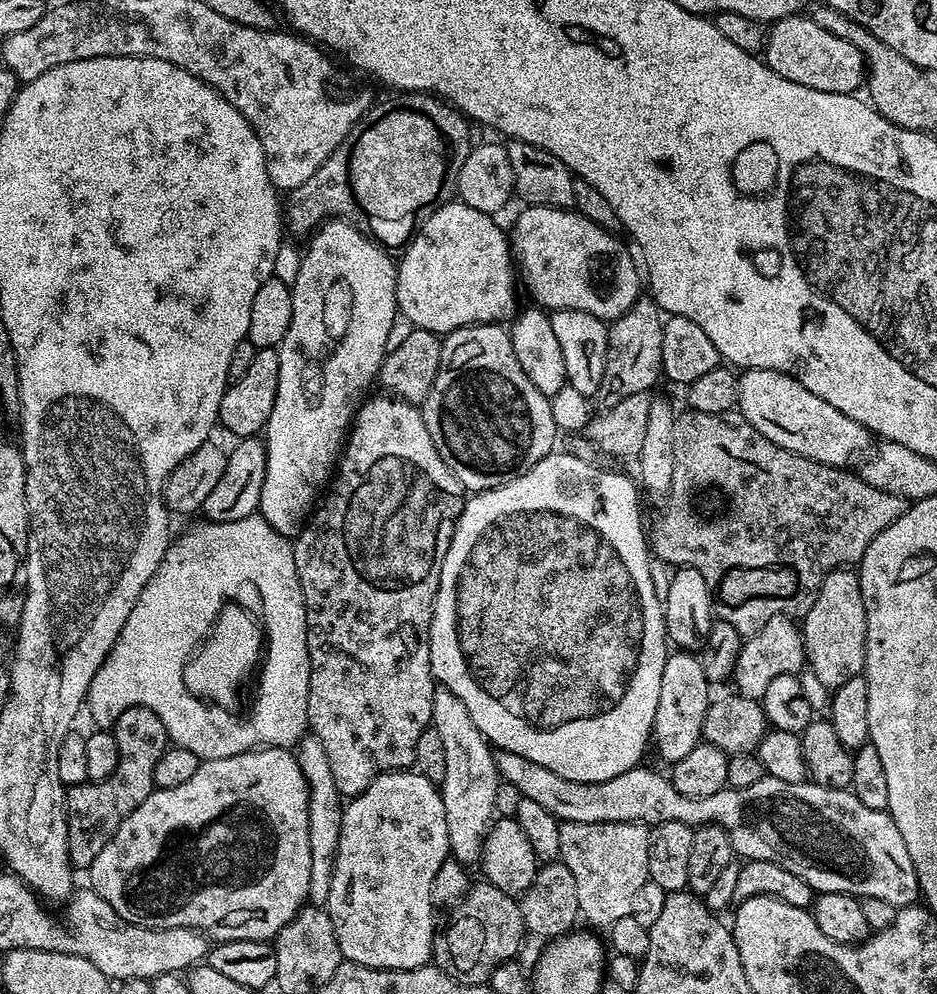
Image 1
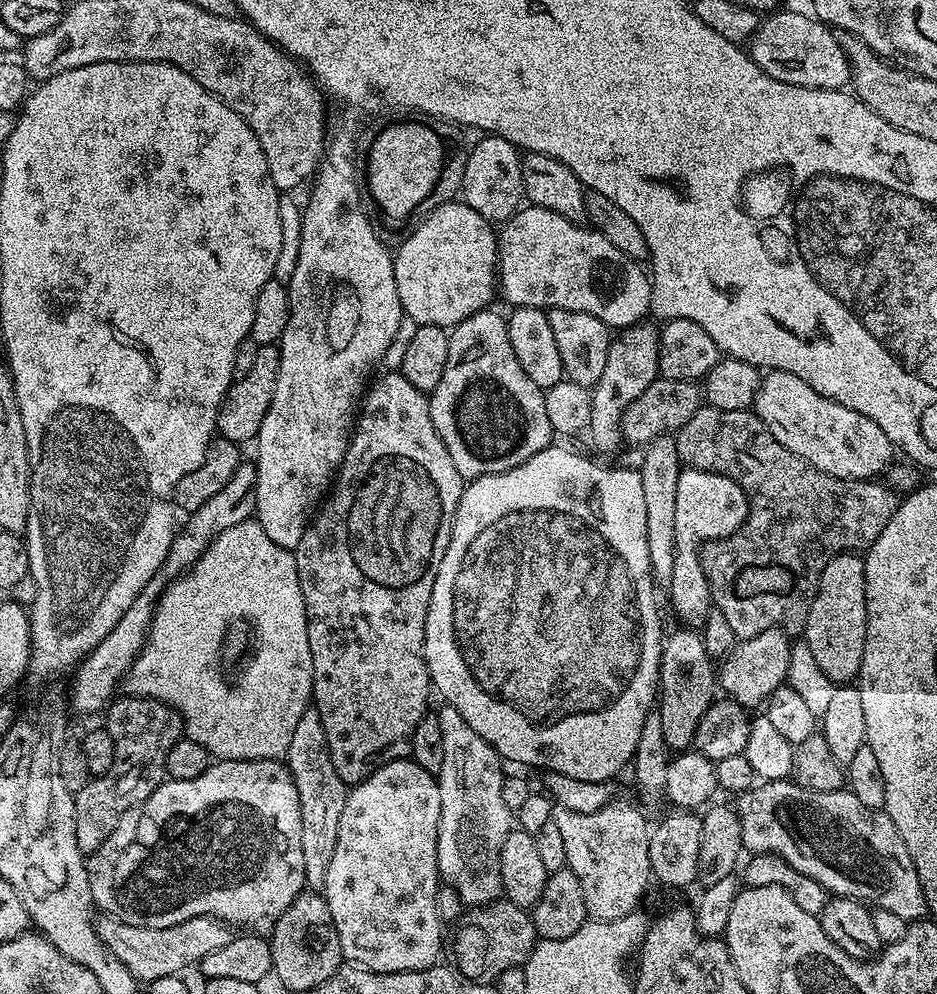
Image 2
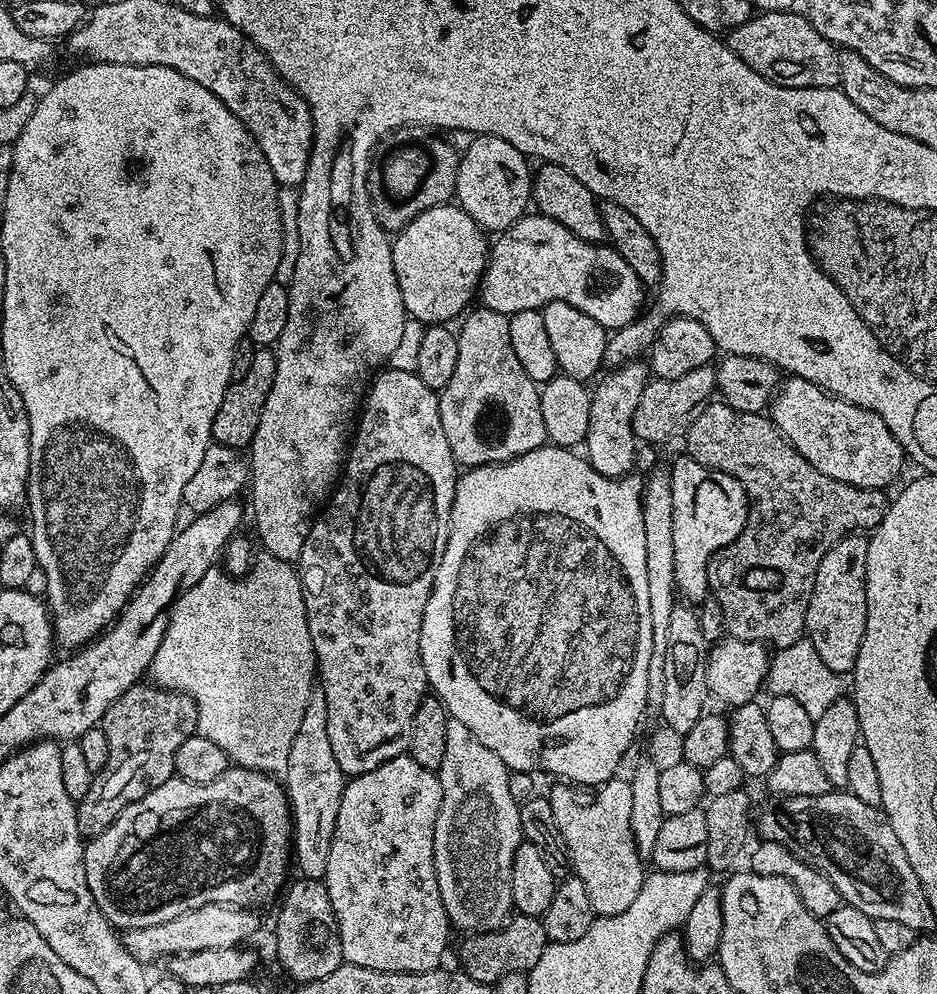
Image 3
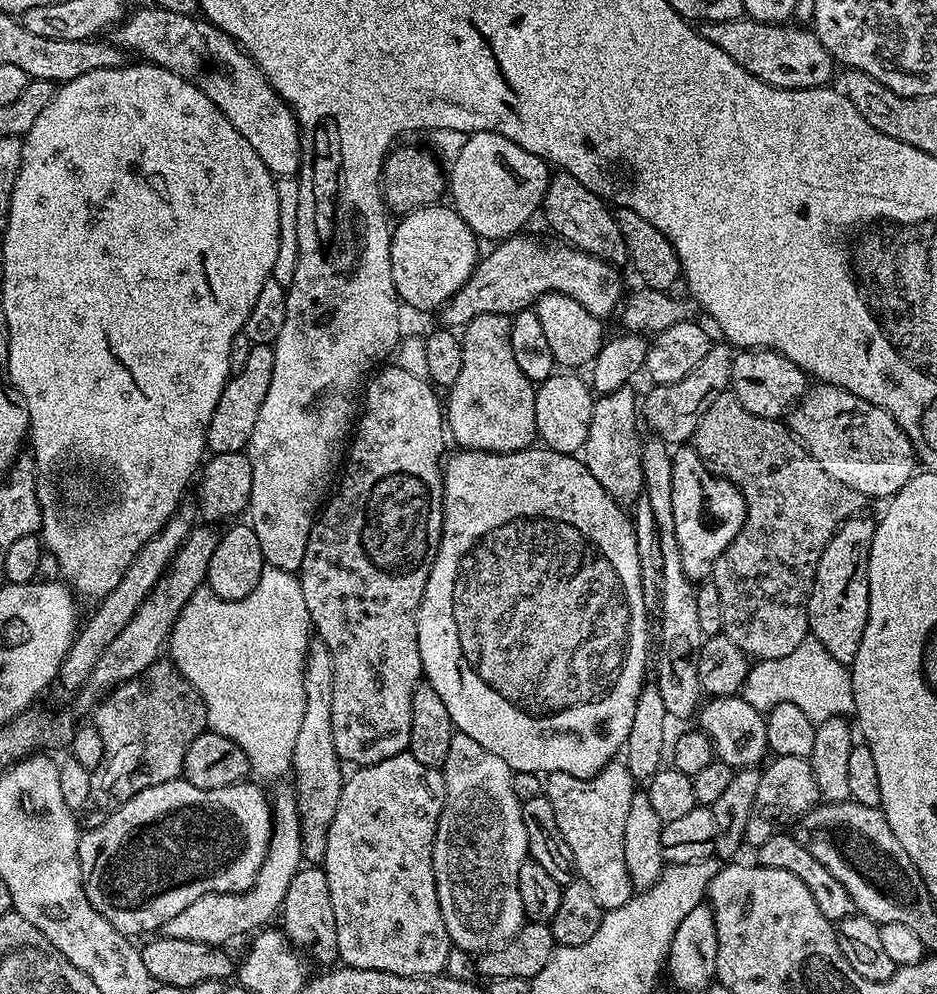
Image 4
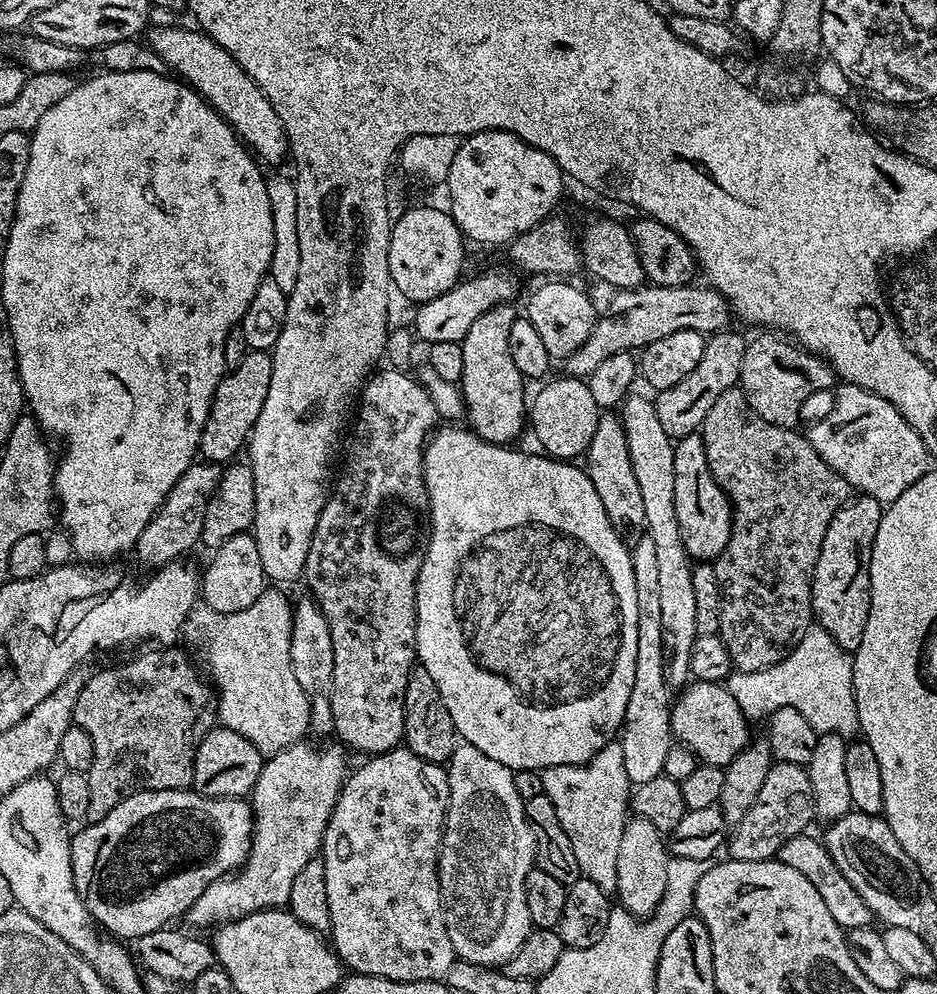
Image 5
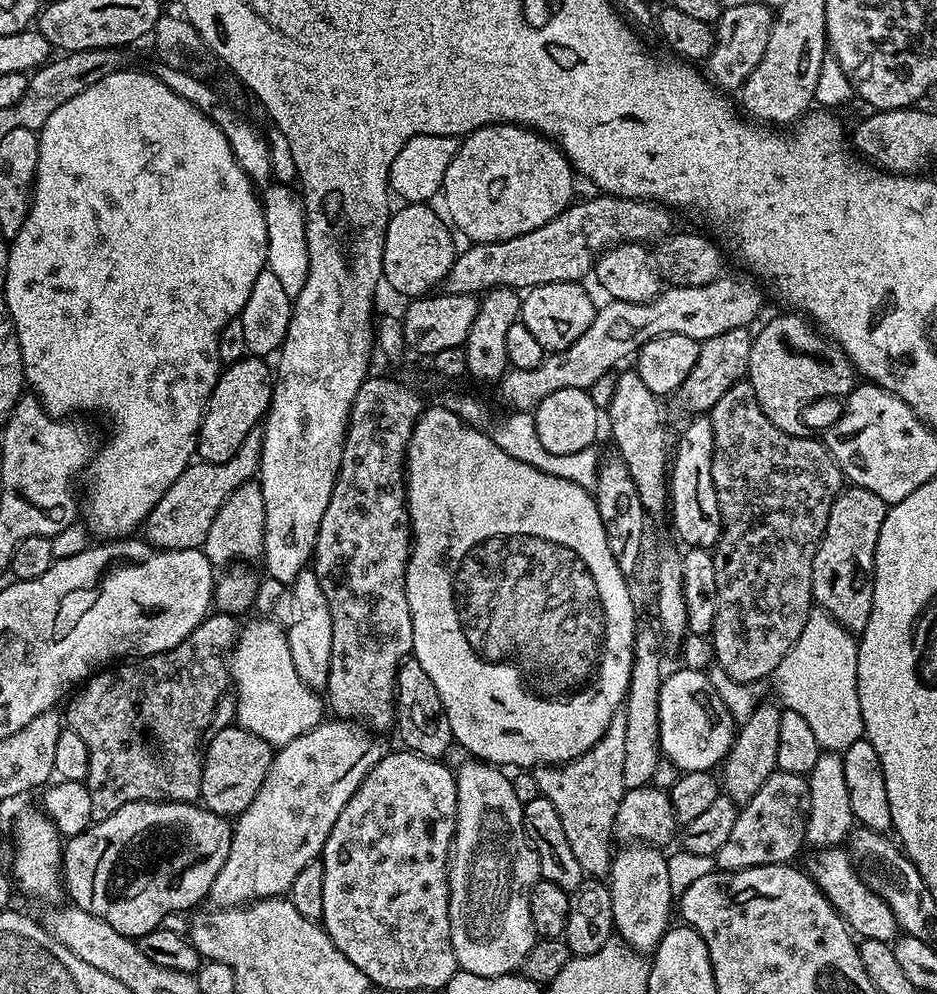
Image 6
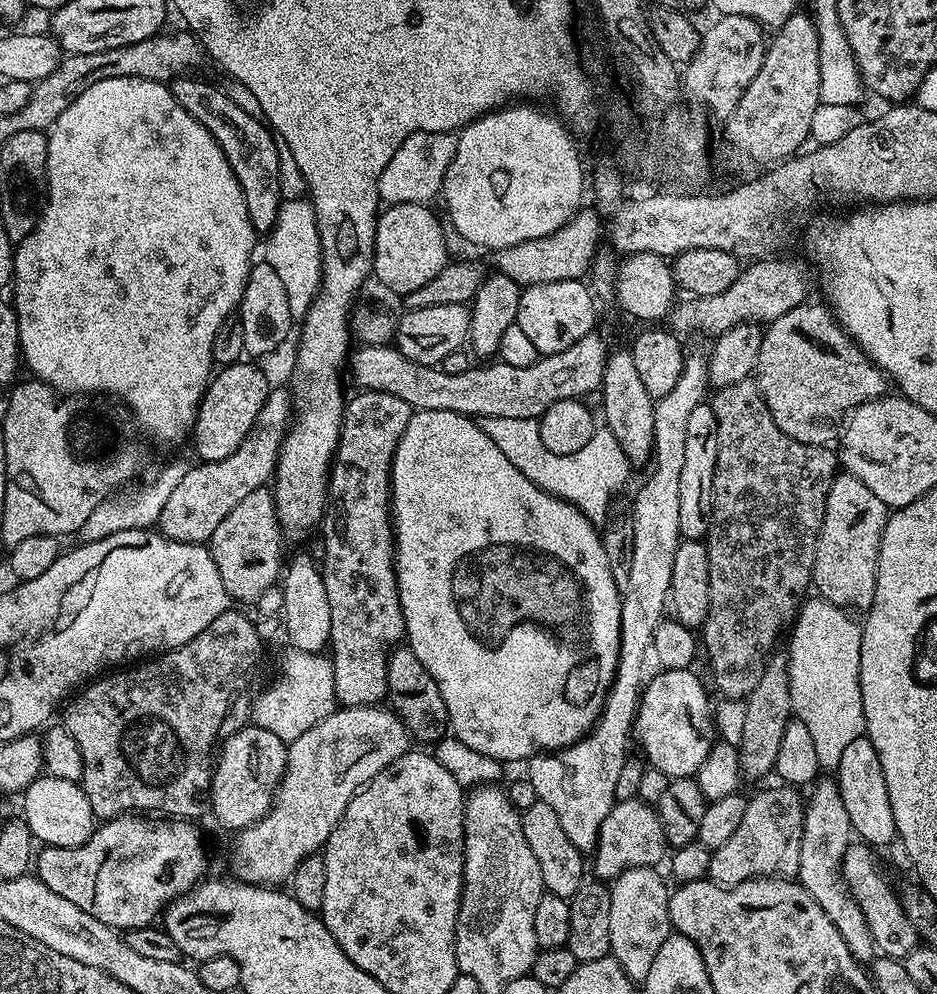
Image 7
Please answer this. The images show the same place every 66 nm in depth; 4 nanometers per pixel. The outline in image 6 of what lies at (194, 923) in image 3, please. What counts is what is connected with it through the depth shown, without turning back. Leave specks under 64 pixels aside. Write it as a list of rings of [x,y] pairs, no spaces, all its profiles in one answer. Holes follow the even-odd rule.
[[[328,718],[306,734],[279,745],[254,802],[235,821],[230,854],[212,883],[211,903],[235,908],[288,893],[302,866],[321,859],[338,814],[366,774],[386,755],[380,740],[363,724]]]

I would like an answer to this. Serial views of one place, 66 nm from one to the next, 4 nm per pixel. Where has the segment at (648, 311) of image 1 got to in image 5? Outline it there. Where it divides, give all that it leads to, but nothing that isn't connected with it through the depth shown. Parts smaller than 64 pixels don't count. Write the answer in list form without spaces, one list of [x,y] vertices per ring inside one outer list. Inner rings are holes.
[[[608,410],[601,415],[594,436],[590,439],[586,460],[588,477],[590,482],[594,482],[594,490],[598,490],[598,498],[602,498],[606,518],[610,518],[614,530],[620,533],[625,541],[639,540],[646,532],[646,513],[642,507],[642,493],[638,481],[634,478],[634,466],[630,462],[630,446],[626,446],[626,430],[615,411]]]

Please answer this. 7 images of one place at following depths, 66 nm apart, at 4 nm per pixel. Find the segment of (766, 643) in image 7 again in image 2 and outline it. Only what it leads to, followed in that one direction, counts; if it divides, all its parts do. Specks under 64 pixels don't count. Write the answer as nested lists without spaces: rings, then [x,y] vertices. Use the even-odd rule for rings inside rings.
[[[701,406],[693,417],[679,428],[674,439],[681,465],[717,472],[726,478],[737,480],[748,495],[748,518],[744,525],[732,536],[727,536],[724,540],[709,540],[700,549],[700,565],[712,587],[713,605],[730,605],[724,608],[721,614],[726,618],[726,622],[730,622],[730,630],[734,630],[737,638],[747,638],[767,628],[774,628],[774,614],[777,611],[777,608],[768,608],[768,604],[764,604],[764,608],[740,616],[740,612],[747,610],[734,606],[732,584],[736,584],[742,569],[749,568],[751,564],[763,566],[764,560],[775,562],[780,564],[781,570],[788,568],[788,572],[794,574],[794,582],[801,593],[811,594],[816,590],[822,570],[835,556],[841,556],[843,552],[859,553],[871,548],[878,534],[886,530],[886,522],[894,518],[901,501],[901,497],[893,489],[875,479],[839,480],[830,474],[819,472],[814,466],[810,466],[810,462],[786,450],[786,446],[782,446],[782,442],[778,442],[778,438],[774,438],[774,434],[766,430],[766,426],[752,410],[739,412]]]

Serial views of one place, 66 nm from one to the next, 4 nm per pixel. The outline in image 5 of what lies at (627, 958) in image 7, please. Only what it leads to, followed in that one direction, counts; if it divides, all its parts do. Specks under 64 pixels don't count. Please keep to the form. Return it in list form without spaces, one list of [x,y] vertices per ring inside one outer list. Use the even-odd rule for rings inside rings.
[[[634,816],[624,826],[618,846],[618,882],[616,898],[633,916],[646,918],[657,908],[666,890],[667,867],[671,860],[665,839],[648,819]]]

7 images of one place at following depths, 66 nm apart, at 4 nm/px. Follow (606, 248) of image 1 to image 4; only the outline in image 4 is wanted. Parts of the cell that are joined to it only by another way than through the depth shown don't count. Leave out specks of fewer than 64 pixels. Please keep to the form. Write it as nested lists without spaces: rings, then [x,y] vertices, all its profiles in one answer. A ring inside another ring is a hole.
[[[517,234],[499,241],[489,256],[479,257],[475,270],[462,290],[458,290],[458,294],[454,294],[439,309],[438,316],[445,320],[441,321],[449,329],[463,329],[482,314],[511,318],[518,312],[531,309],[536,301],[551,292],[566,294],[566,298],[582,302],[590,314],[601,318],[607,318],[612,311],[615,313],[621,307],[625,295],[624,280],[617,265],[607,264],[602,258],[594,258],[581,248],[574,248],[556,238],[543,240],[540,236],[524,235],[528,234]]]

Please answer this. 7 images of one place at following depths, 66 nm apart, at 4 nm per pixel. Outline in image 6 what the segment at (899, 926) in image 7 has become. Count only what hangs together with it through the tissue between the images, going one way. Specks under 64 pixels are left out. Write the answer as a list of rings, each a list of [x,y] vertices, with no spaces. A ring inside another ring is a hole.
[[[837,846],[812,854],[806,865],[806,871],[820,888],[820,892],[832,904],[832,909],[844,919],[845,924],[857,937],[865,940],[877,940],[892,944],[898,936],[898,925],[890,906],[866,886],[866,882],[857,872],[855,863],[843,847]]]

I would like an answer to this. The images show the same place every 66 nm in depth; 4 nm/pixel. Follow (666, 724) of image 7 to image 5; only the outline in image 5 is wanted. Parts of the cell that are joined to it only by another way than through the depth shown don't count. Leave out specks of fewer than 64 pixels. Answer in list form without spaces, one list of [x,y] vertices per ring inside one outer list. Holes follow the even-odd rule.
[[[696,680],[695,682],[689,683],[675,697],[671,709],[673,737],[679,743],[683,744],[684,747],[689,748],[696,756],[697,761],[724,768],[750,742],[750,735],[748,736],[750,721],[738,706],[738,702],[734,702],[734,694],[730,694],[723,683],[717,682],[711,684],[705,680]]]

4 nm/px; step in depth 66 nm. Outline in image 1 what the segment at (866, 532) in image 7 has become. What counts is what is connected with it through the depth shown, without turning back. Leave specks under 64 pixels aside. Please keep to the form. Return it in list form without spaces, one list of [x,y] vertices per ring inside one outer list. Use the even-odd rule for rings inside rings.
[[[851,567],[836,568],[830,574],[826,574],[820,587],[815,589],[811,600],[812,605],[809,606],[804,620],[802,619],[806,664],[816,675],[818,682],[822,682],[822,686],[835,690],[842,686],[842,682],[850,682],[850,678],[861,675],[866,662],[866,606],[862,602],[860,577]]]

